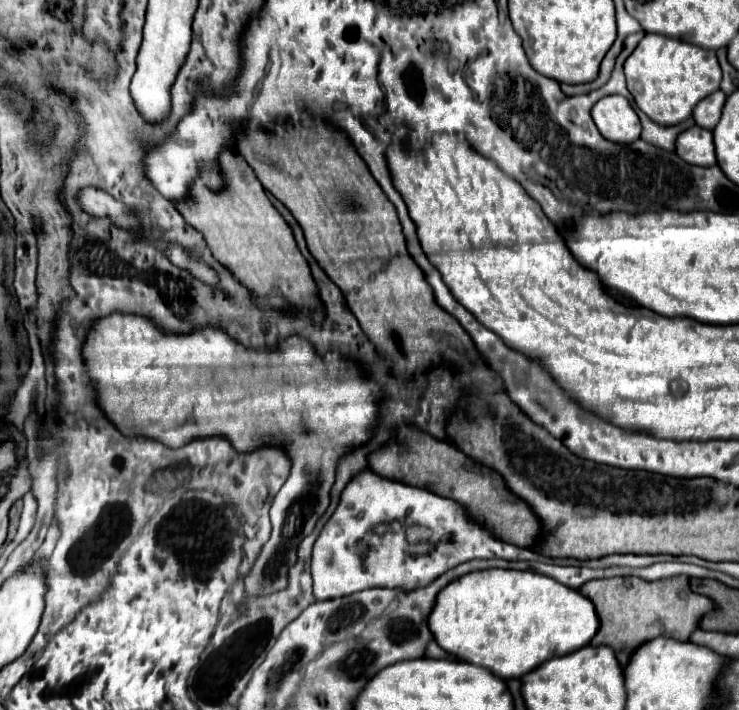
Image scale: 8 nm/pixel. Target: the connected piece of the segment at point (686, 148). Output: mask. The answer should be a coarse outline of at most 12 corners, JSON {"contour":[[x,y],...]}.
{"contour":[[684,130],[676,154],[688,164],[714,166],[712,132]]}

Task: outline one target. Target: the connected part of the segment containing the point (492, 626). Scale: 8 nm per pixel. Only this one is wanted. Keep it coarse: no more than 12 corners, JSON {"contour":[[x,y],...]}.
{"contour":[[532,570],[448,584],[442,650],[520,678],[586,646],[594,604]]}

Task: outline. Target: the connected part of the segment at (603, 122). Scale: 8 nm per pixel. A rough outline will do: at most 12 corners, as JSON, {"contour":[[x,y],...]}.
{"contour":[[606,96],[592,120],[610,142],[640,138],[640,120],[624,96]]}

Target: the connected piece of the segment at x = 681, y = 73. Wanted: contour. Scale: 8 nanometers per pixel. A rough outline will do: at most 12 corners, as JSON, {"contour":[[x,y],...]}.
{"contour":[[646,34],[624,62],[636,106],[664,126],[718,90],[714,50]]}

